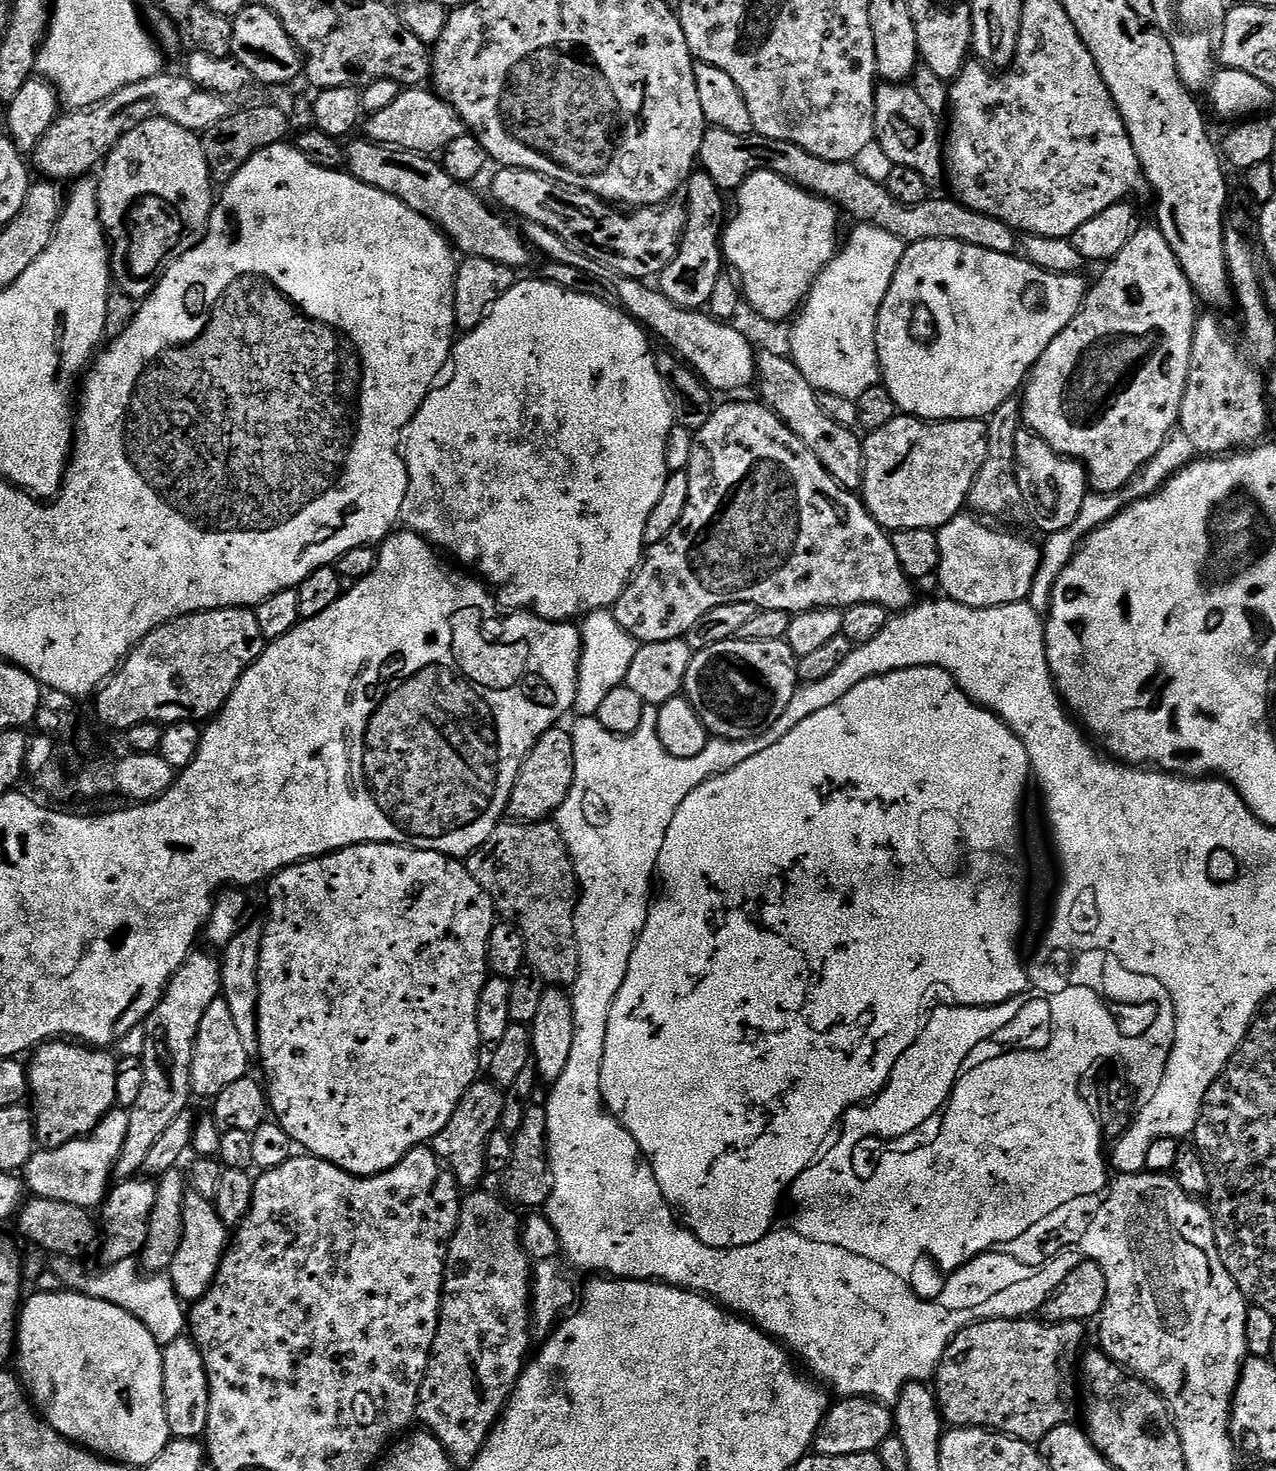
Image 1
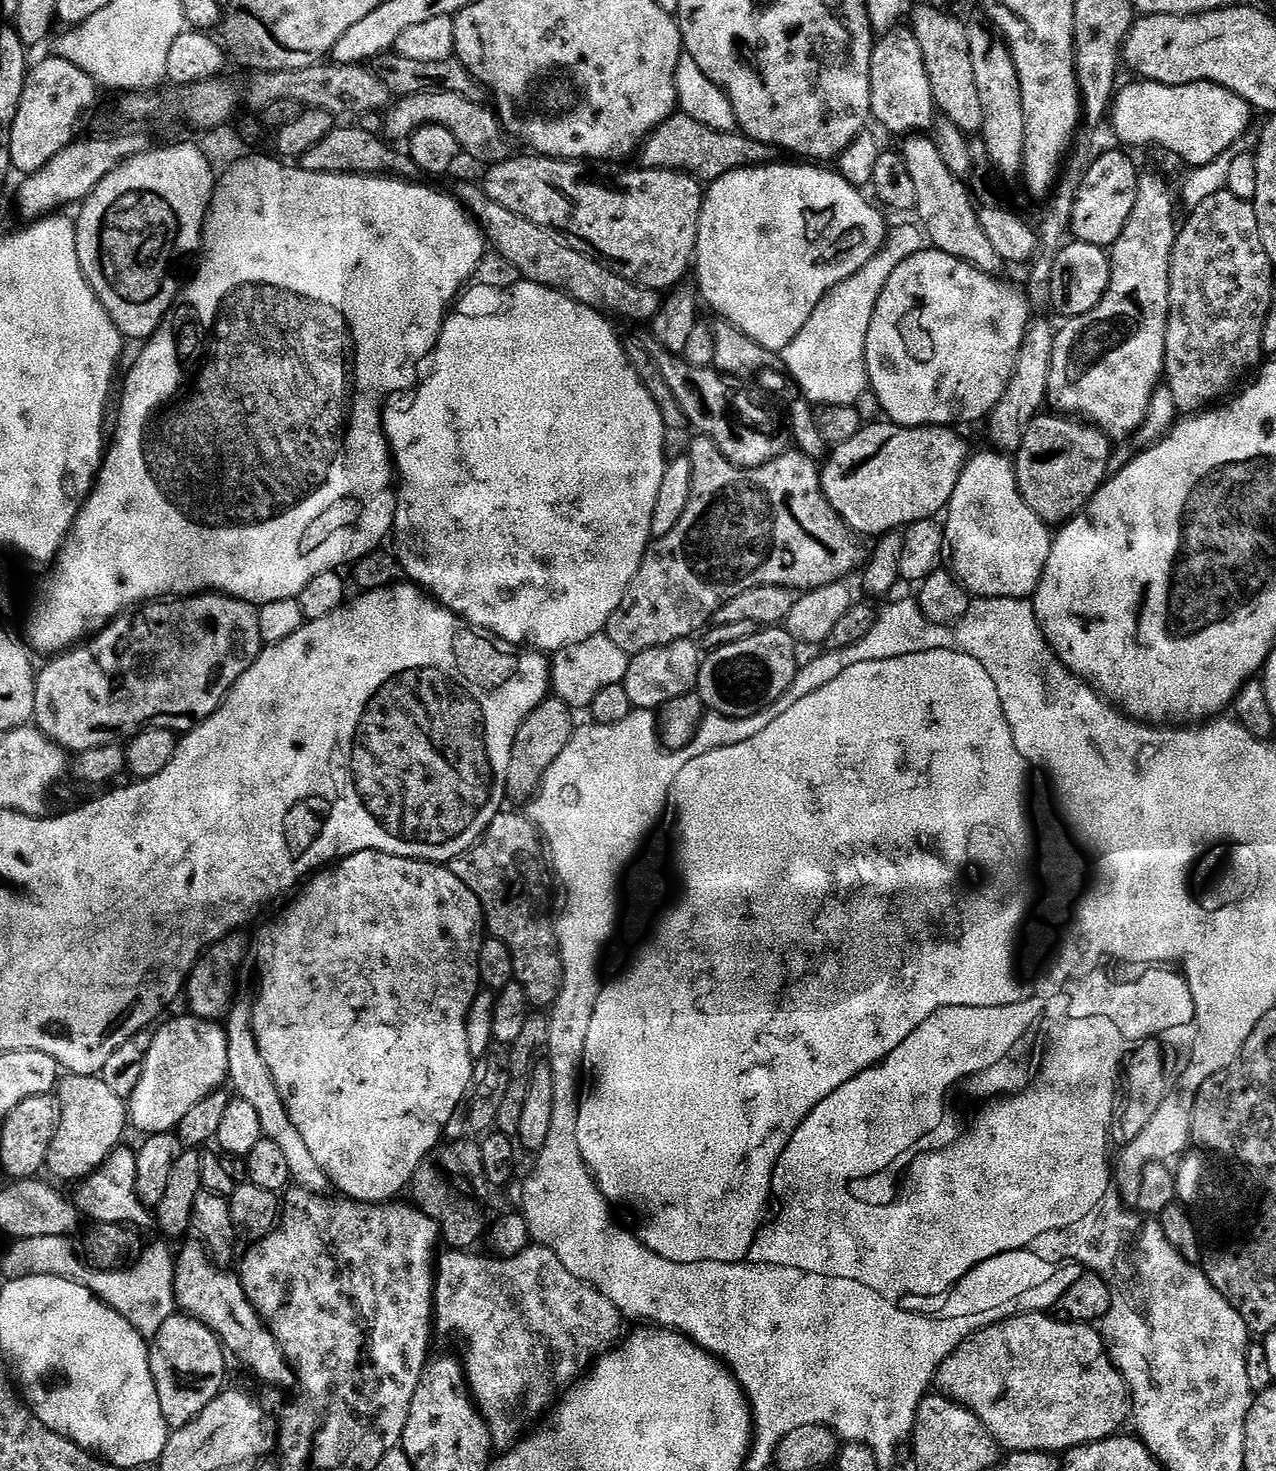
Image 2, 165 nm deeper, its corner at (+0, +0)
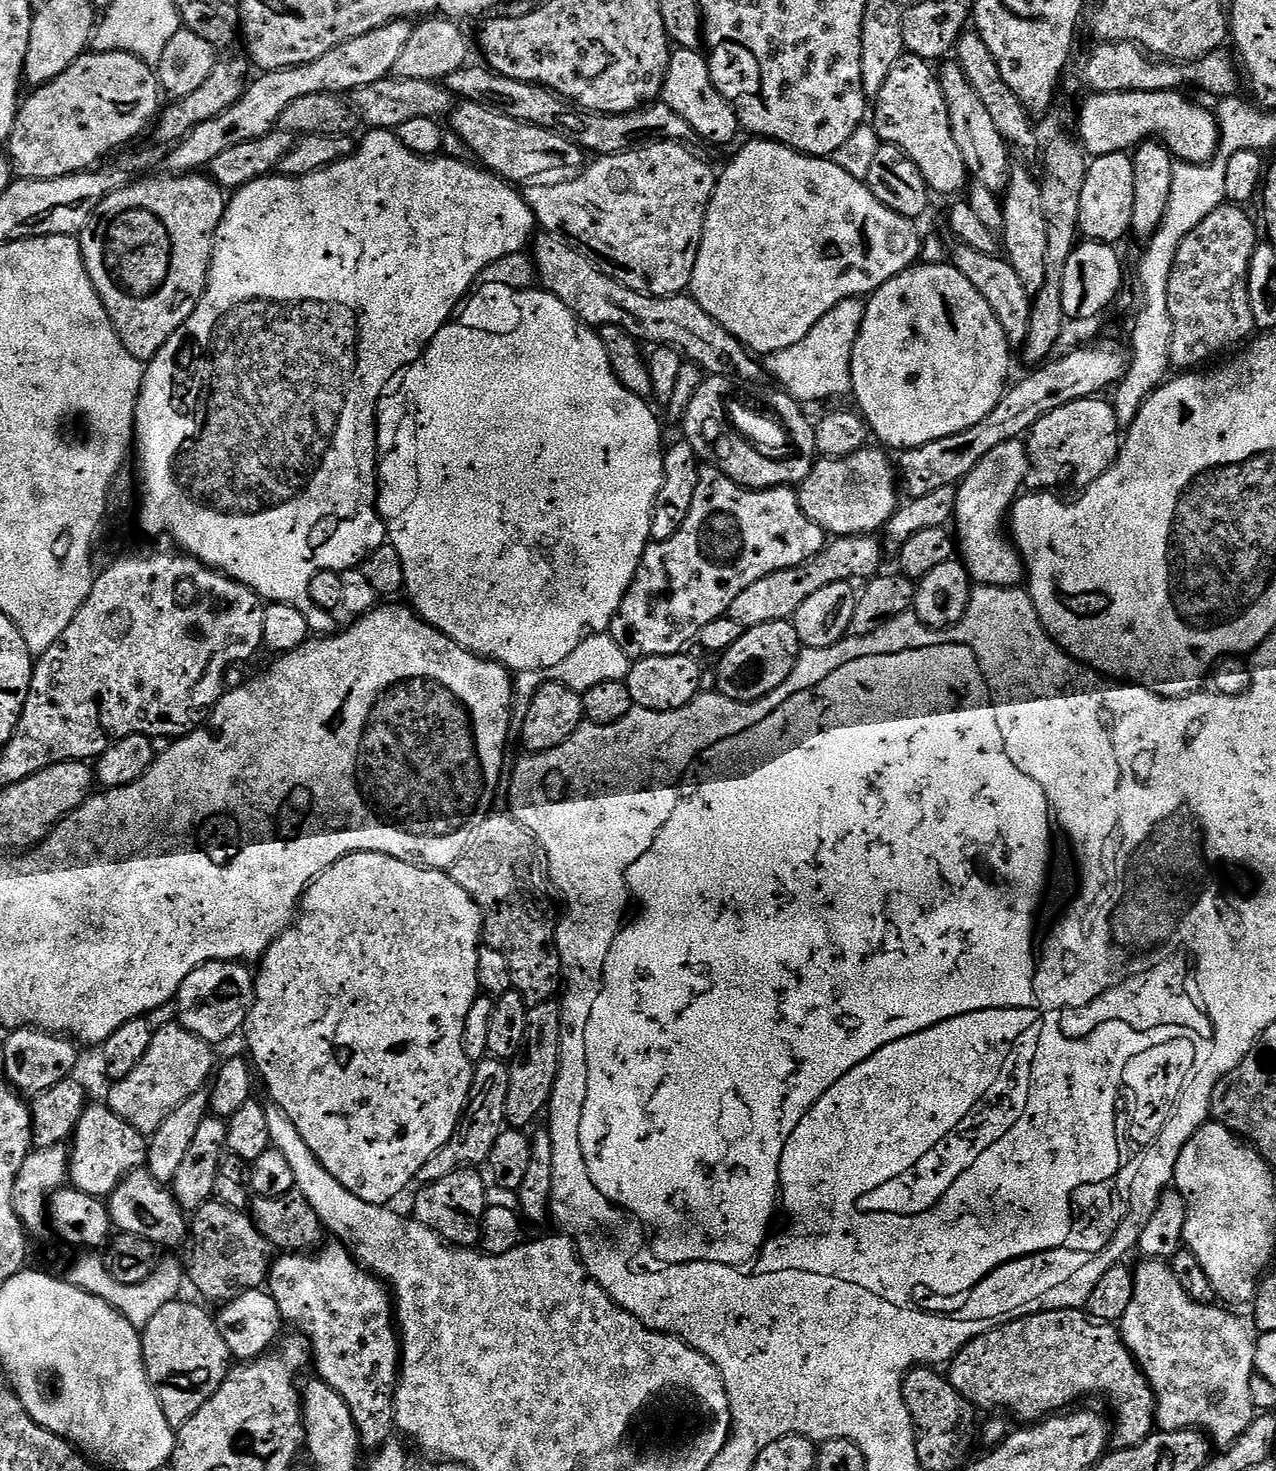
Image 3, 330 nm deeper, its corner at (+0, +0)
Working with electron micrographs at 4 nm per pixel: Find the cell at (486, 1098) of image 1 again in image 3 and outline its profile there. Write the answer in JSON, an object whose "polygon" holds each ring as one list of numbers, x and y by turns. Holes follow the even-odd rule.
{"polygon":[[460,1169,439,1179,438,1182,423,1185,414,1198,413,1219,436,1231,448,1243,459,1247,473,1247,481,1241,480,1223,488,1207,486,1186,477,1169]]}

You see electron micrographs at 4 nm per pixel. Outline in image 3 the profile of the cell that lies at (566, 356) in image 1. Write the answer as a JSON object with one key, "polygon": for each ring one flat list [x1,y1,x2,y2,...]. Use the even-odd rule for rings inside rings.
{"polygon":[[547,290,526,292,523,308,518,310,518,322,514,328,500,332,500,330,486,330,486,328,476,328,476,326,474,328,472,326,444,326,436,331,433,342,426,352,428,356,423,357,424,364,420,364,420,368,412,371,412,404,416,404,416,412,412,412,412,416,408,416,408,420,404,420,404,428,400,428,400,440,396,440,396,452,392,452,392,456,388,456,388,464,384,464,378,469,378,511,386,525,387,543,392,544,394,550,398,550,398,558,402,558,402,570,406,574,404,592,412,599,410,604,417,616,424,619,430,626,434,626,442,634,449,636,454,642,458,642,462,647,469,648,478,656,485,656,487,660,497,660,516,674,540,671,543,673,547,669,566,662,566,658,570,658,570,653,587,636,607,633,612,627,612,619,626,594,626,590,630,590,630,586,634,582,638,566,652,540,650,522,654,514,658,490,662,490,662,482,664,481,666,444,665,441,660,441,660,420,652,413,652,408,648,405,649,401,645,397,635,396,616,376,605,337,595,327,579,320,570,310,570,306,566,306,566,302,562,302,553,292]]}

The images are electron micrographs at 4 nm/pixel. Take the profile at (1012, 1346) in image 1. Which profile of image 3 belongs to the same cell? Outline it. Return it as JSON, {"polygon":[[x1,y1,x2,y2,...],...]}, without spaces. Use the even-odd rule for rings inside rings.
{"polygon":[[1059,1308,997,1324,975,1336,952,1357,946,1372,948,1383,968,1399,969,1405,977,1409,1005,1408,1024,1420,1020,1422,1039,1422,1059,1414,1083,1396,1105,1396,1116,1415,1110,1432,1111,1447,1138,1446,1154,1431,1156,1394,1124,1344,1119,1327,1099,1323,1083,1311]]}

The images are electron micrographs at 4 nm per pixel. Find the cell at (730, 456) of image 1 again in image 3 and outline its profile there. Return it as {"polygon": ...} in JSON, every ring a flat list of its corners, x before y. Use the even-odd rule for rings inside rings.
{"polygon":[[701,467,698,490,694,490,694,502,690,502,690,514,686,514,682,530,669,540,649,543,634,582,614,614,610,635,633,661,647,656,679,656,687,644,689,647,695,641,702,626,727,613,730,602,734,602,746,586,754,586,758,578,766,578,771,572,814,559,825,543,824,529,802,510,795,487,741,488,719,468]]}

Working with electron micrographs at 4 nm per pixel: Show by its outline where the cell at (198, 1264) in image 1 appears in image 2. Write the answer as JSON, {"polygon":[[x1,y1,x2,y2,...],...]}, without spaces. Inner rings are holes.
{"polygon":[[198,1240,188,1243,176,1256,174,1290,177,1307,195,1317,215,1332,222,1345,260,1379,280,1386,295,1385,296,1375,279,1343,263,1324,253,1304,246,1298,245,1288,237,1273,220,1268]]}

